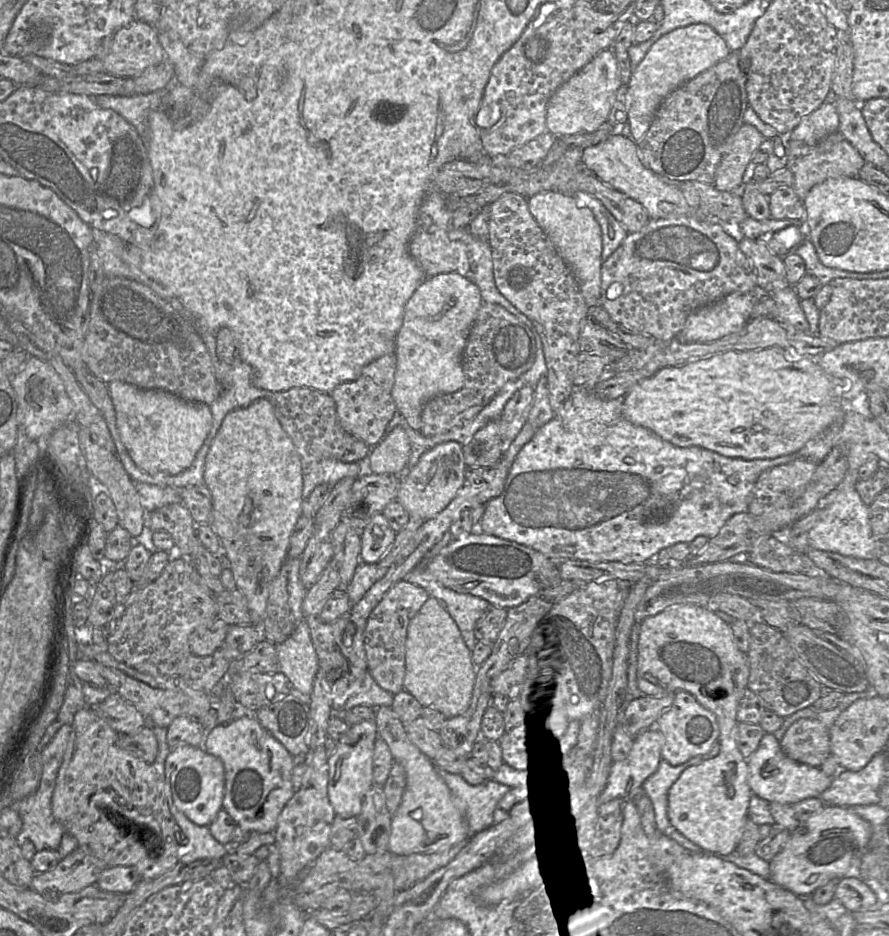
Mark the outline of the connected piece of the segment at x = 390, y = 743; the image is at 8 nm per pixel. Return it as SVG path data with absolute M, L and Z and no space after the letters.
M374 706L372 708L375 710L374 721L379 737L385 741L394 760L399 762L406 772L405 790L400 805L391 819L388 850L399 855L435 853L468 840L471 834L463 813L456 805L447 784L437 772L436 765L410 741L405 731L405 724L397 717L391 707Z

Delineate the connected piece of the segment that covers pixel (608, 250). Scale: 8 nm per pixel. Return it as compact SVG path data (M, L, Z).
M584 191L575 192L572 195L578 203L592 211L600 225L603 262L622 244L628 235L628 231L594 195Z

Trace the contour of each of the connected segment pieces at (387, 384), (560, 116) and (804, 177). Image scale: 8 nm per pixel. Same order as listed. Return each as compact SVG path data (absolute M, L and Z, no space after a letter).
M396 354L384 355L364 366L356 380L341 383L330 393L336 405L336 415L340 426L370 447L378 444L386 435L387 425L397 411L391 395L395 370Z
M611 49L600 51L582 69L561 84L547 104L547 131L556 137L592 133L607 122L614 97L621 86L619 64Z
M839 132L826 136L816 145L807 145L801 141L789 141L789 153L786 166L793 173L791 185L797 196L803 201L807 193L817 184L830 178L859 177L866 161L850 142Z

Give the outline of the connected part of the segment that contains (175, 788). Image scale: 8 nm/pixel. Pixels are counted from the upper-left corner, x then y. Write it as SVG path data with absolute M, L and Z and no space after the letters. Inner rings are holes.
M181 745L168 754L165 774L175 806L195 824L208 827L223 808L225 767L222 760L201 747Z

